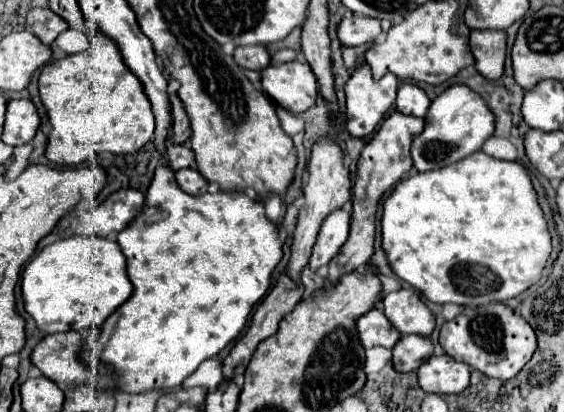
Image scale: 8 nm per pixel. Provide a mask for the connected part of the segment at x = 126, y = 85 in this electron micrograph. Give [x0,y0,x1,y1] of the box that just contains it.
[38,21,154,165]

